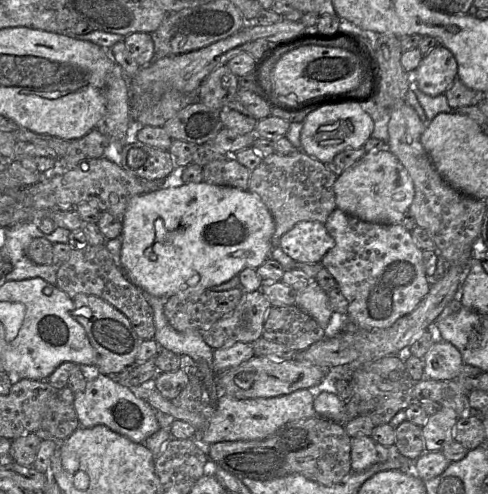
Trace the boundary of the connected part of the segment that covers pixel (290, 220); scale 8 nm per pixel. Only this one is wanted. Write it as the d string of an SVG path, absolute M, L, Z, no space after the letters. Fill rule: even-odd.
M301 149L281 155L273 153L250 171L248 191L259 196L274 220L271 247L279 246L281 236L301 221L318 221L325 224L329 215L337 208L334 184L337 176L327 165L309 156Z

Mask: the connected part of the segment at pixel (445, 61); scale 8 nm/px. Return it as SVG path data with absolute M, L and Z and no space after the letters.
M439 44L422 58L416 68L417 87L432 97L442 95L452 86L457 72L458 66L454 55Z

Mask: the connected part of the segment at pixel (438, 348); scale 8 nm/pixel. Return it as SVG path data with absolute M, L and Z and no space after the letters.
M445 341L434 343L423 360L424 380L455 379L464 365L460 351Z

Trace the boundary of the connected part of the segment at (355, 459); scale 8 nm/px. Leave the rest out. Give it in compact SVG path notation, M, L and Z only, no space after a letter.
M371 436L353 438L351 441L352 473L362 472L374 464L385 462L393 454L393 448L380 445Z

